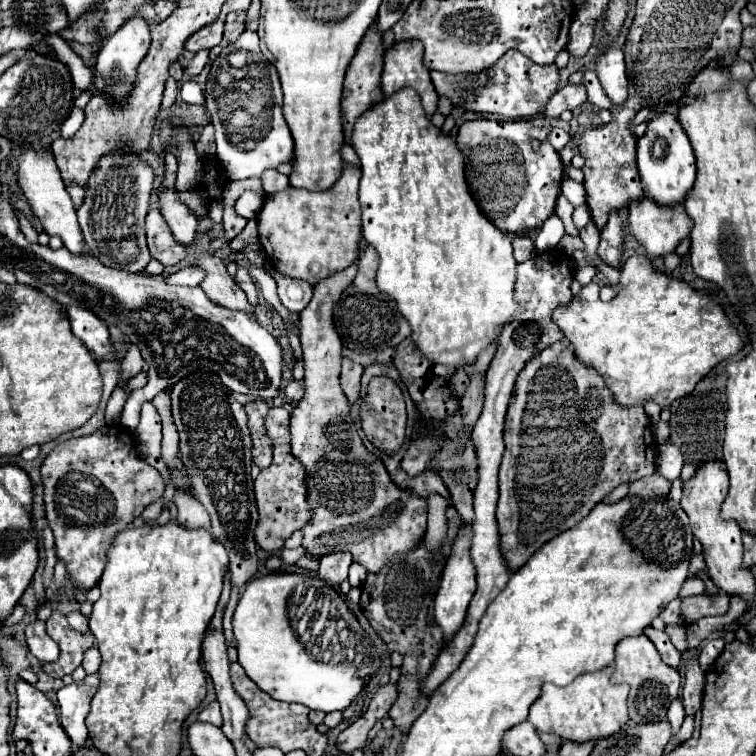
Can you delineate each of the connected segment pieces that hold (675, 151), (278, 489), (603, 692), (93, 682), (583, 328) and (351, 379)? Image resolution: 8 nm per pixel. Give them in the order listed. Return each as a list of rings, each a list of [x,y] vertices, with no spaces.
[[[662,114],[648,122],[646,134],[638,140],[638,170],[646,198],[658,206],[678,206],[696,180],[696,158],[686,132],[672,114]]]
[[[270,408],[266,416],[266,436],[272,442],[274,460],[268,468],[262,468],[254,480],[256,492],[256,506],[258,506],[258,526],[254,530],[256,544],[266,552],[276,552],[284,546],[284,540],[292,536],[306,518],[310,518],[308,504],[306,504],[306,484],[304,484],[304,470],[302,464],[290,452],[290,432],[288,432],[290,414],[284,408]]]
[[[612,666],[600,672],[582,674],[564,688],[554,684],[544,684],[540,698],[530,706],[528,722],[536,726],[536,730],[540,732],[556,734],[562,740],[580,742],[580,744],[608,738],[620,732],[628,722],[628,708],[626,708],[628,686],[610,684],[610,676],[612,676]]]
[[[88,674],[80,682],[72,682],[58,690],[58,710],[60,710],[60,724],[70,736],[74,748],[80,748],[88,740],[86,730],[86,714],[90,712],[90,698],[96,694],[100,684],[98,674]]]
[[[630,256],[620,270],[620,282],[616,296],[610,302],[602,302],[598,292],[600,286],[590,282],[582,286],[580,294],[574,296],[566,306],[558,306],[552,320],[574,346],[574,356],[592,366],[610,388],[614,402],[620,406],[644,406],[646,402],[656,402],[658,406],[670,406],[676,398],[690,394],[700,378],[704,378],[720,360],[736,354],[742,348],[738,332],[732,328],[724,310],[704,296],[692,290],[688,284],[674,280],[662,272],[656,272],[650,258]]]
[[[344,358],[342,360],[342,374],[340,374],[340,384],[342,384],[342,390],[348,398],[350,404],[354,404],[360,396],[360,378],[364,374],[364,366],[362,364],[356,364],[352,362],[350,358]]]

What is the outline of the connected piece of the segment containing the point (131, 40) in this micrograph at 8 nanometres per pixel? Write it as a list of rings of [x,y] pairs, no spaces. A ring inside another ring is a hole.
[[[134,14],[114,34],[110,34],[104,40],[104,46],[100,48],[96,66],[94,66],[94,86],[102,94],[108,94],[114,100],[124,98],[126,90],[130,90],[130,82],[134,80],[134,70],[138,68],[138,62],[146,56],[148,48],[150,48],[150,26],[146,18],[142,18],[140,14]]]

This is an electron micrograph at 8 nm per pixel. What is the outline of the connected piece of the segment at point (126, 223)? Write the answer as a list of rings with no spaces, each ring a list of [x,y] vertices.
[[[108,156],[98,162],[98,170],[90,176],[86,200],[78,210],[84,242],[92,256],[96,256],[104,266],[126,270],[126,272],[142,272],[146,264],[152,260],[146,246],[144,234],[144,218],[148,212],[148,200],[152,192],[152,168],[140,156]]]

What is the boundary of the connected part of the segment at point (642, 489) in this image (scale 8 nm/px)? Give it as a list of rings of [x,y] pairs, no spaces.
[[[652,474],[642,480],[636,480],[630,484],[630,490],[628,490],[628,494],[640,496],[640,498],[660,498],[660,496],[668,496],[668,492],[670,492],[670,482],[660,474]]]

